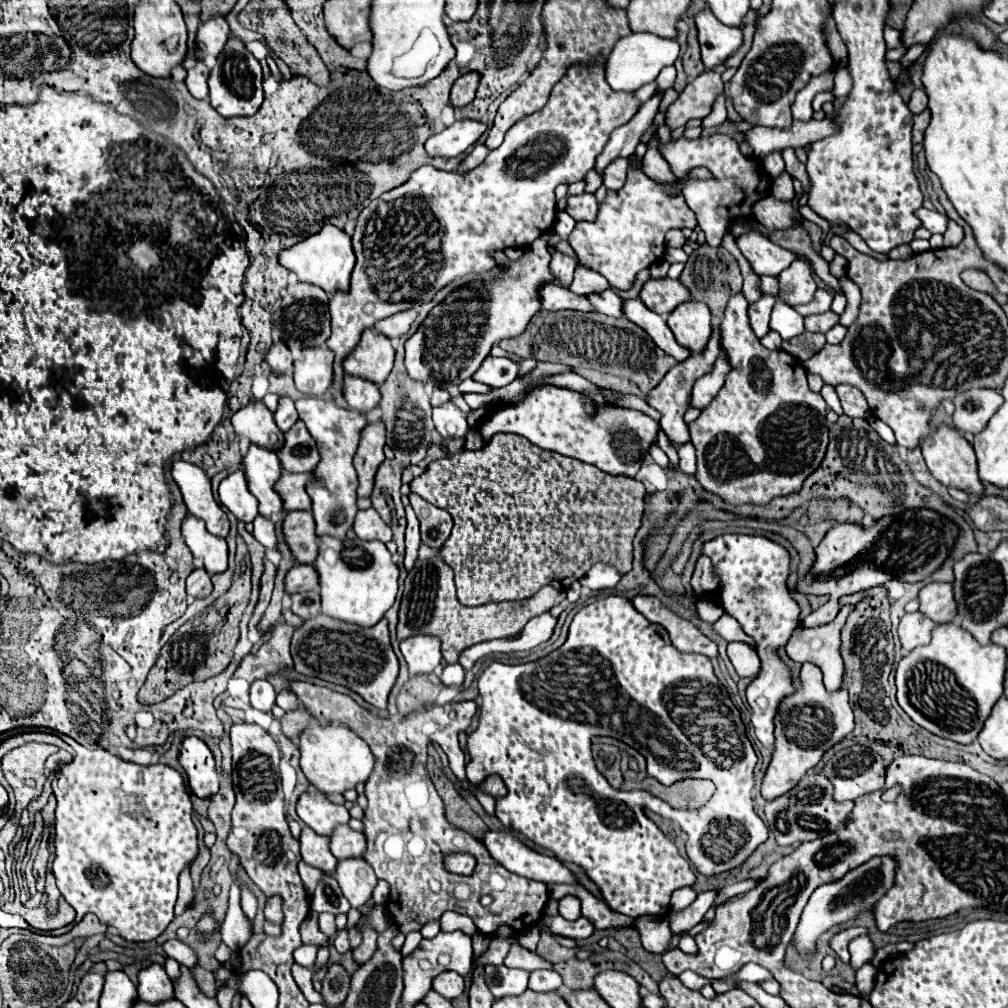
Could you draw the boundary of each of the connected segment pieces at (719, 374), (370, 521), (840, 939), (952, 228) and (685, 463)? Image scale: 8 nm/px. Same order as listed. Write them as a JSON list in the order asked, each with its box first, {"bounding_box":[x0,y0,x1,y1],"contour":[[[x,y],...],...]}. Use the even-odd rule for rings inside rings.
[{"bounding_box":[690,358,730,408],"contour":[[[718,358],[716,364],[712,366],[710,374],[696,380],[692,394],[690,394],[690,406],[692,408],[706,408],[712,402],[712,398],[718,394],[718,390],[722,388],[724,376],[728,374],[728,370],[730,370],[728,362],[724,358]]]},{"bounding_box":[354,508,392,542],"contour":[[[374,508],[360,510],[354,520],[354,532],[360,540],[380,540],[380,542],[390,542],[392,540],[392,530],[390,526],[378,516]]]},{"bounding_box":[832,928,866,962],"contour":[[[846,928],[838,934],[832,936],[832,950],[842,956],[842,962],[850,960],[850,952],[848,952],[848,942],[860,934],[866,934],[866,928]]]},{"bounding_box":[944,220,964,246],"contour":[[[950,220],[950,222],[948,222],[948,230],[946,230],[946,234],[944,234],[944,246],[956,246],[956,244],[960,244],[960,242],[962,242],[960,236],[964,236],[964,232],[960,234],[960,226]]]},{"bounding_box":[678,442,696,476],"contour":[[[692,442],[678,448],[678,456],[680,456],[680,472],[686,476],[694,476],[696,474],[696,450]]]}]

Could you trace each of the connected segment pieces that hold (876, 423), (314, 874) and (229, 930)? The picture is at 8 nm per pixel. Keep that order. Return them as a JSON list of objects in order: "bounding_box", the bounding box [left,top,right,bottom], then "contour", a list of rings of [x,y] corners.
[{"bounding_box":[866,415,896,444],"contour":[[[870,415],[866,418],[870,427],[877,432],[877,434],[887,443],[895,444],[896,439],[892,429],[885,423],[883,423],[880,419]]]},{"bounding_box":[298,862,322,894],"contour":[[[302,862],[302,864],[298,866],[298,872],[300,872],[300,876],[302,876],[302,882],[304,882],[306,892],[308,892],[308,894],[312,894],[312,892],[314,892],[314,888],[316,888],[316,884],[318,884],[318,882],[320,882],[320,878],[322,878],[322,872],[320,872],[318,868],[308,866],[306,862]]]},{"bounding_box":[222,880,252,952],"contour":[[[234,880],[232,888],[230,888],[228,916],[222,924],[222,940],[230,950],[236,952],[236,948],[242,948],[250,936],[252,936],[252,926],[240,908],[240,886]]]}]

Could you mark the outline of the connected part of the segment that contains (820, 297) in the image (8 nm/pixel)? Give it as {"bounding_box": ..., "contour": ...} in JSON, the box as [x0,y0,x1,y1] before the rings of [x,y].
{"bounding_box":[794,290,832,316],"contour":[[[818,290],[816,296],[812,298],[812,302],[808,304],[802,304],[802,306],[794,306],[794,310],[802,316],[808,316],[808,314],[822,314],[822,312],[828,312],[830,310],[830,304],[832,304],[832,292],[828,290]]]}

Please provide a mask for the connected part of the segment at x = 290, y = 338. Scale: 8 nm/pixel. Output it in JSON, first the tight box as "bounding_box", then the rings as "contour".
{"bounding_box":[274,282,330,354],"contour":[[[304,282],[290,284],[274,314],[274,324],[280,326],[282,340],[294,354],[298,354],[302,348],[308,348],[308,346],[322,346],[330,336],[328,294],[314,284],[304,284]]]}

